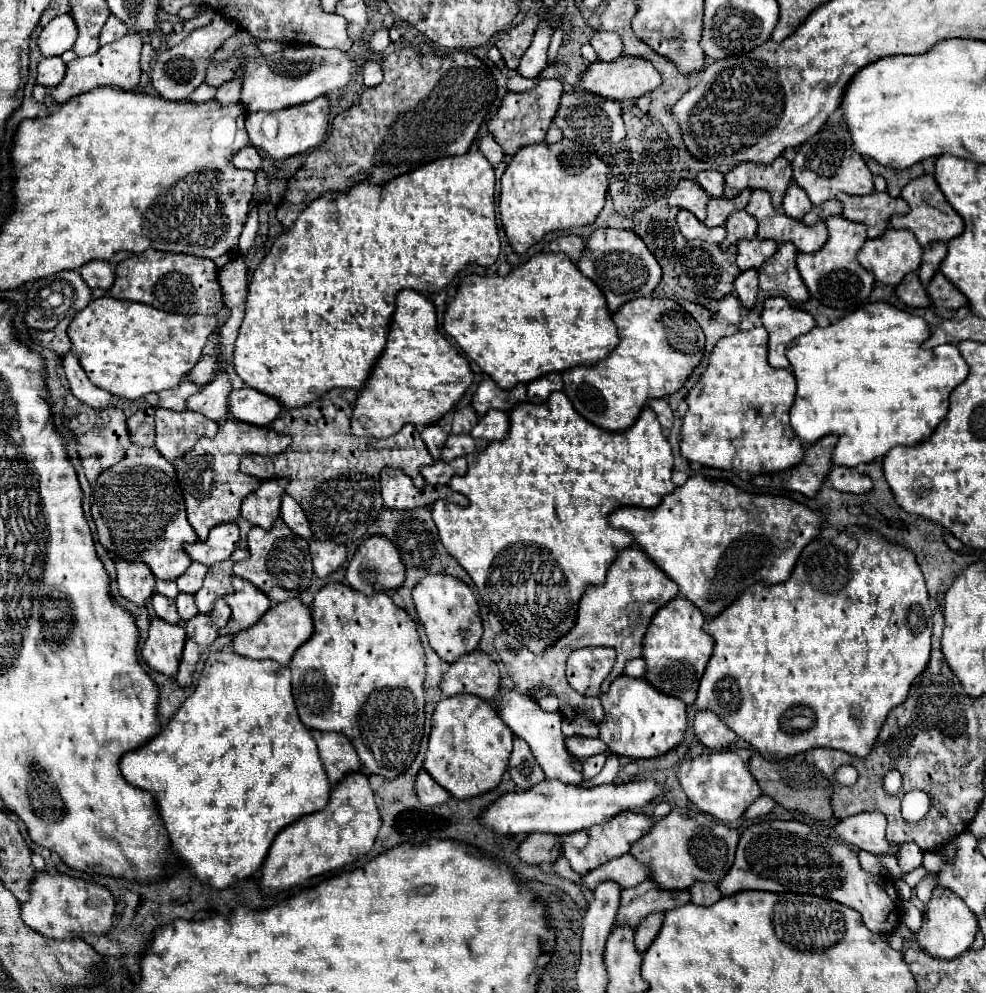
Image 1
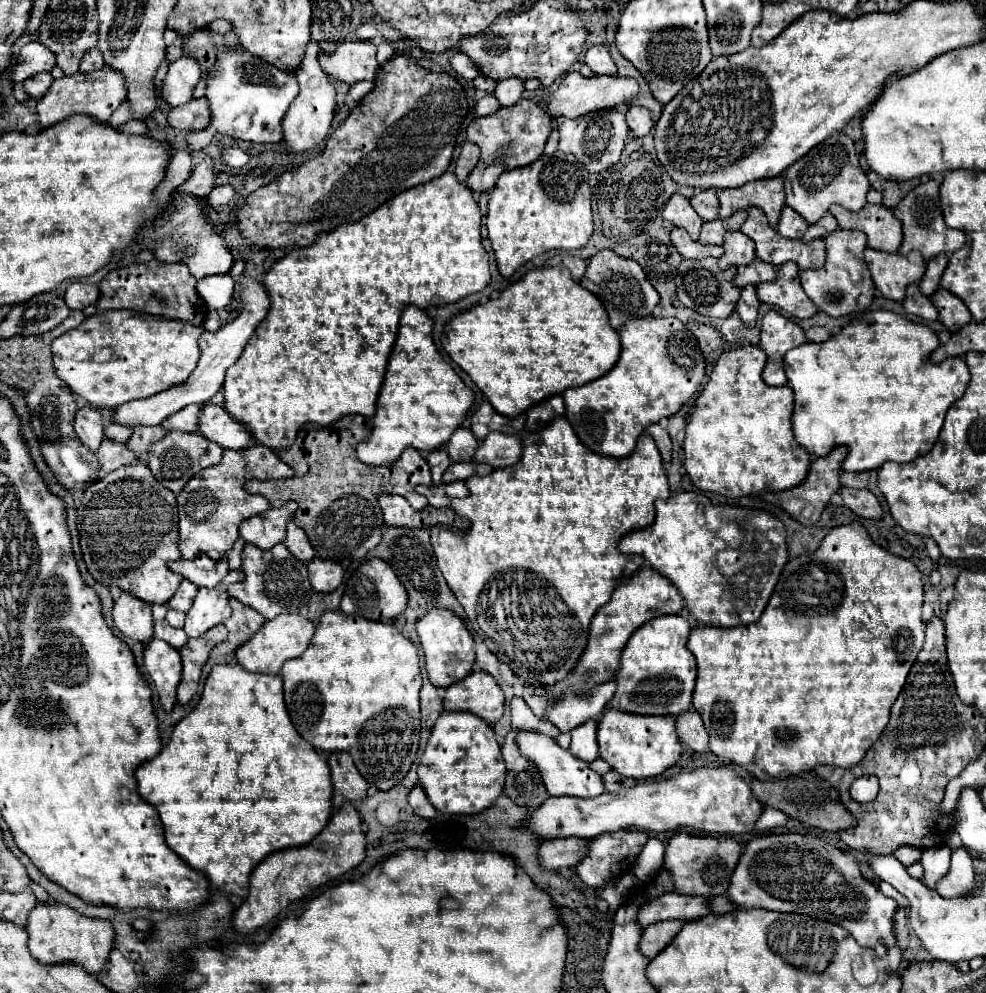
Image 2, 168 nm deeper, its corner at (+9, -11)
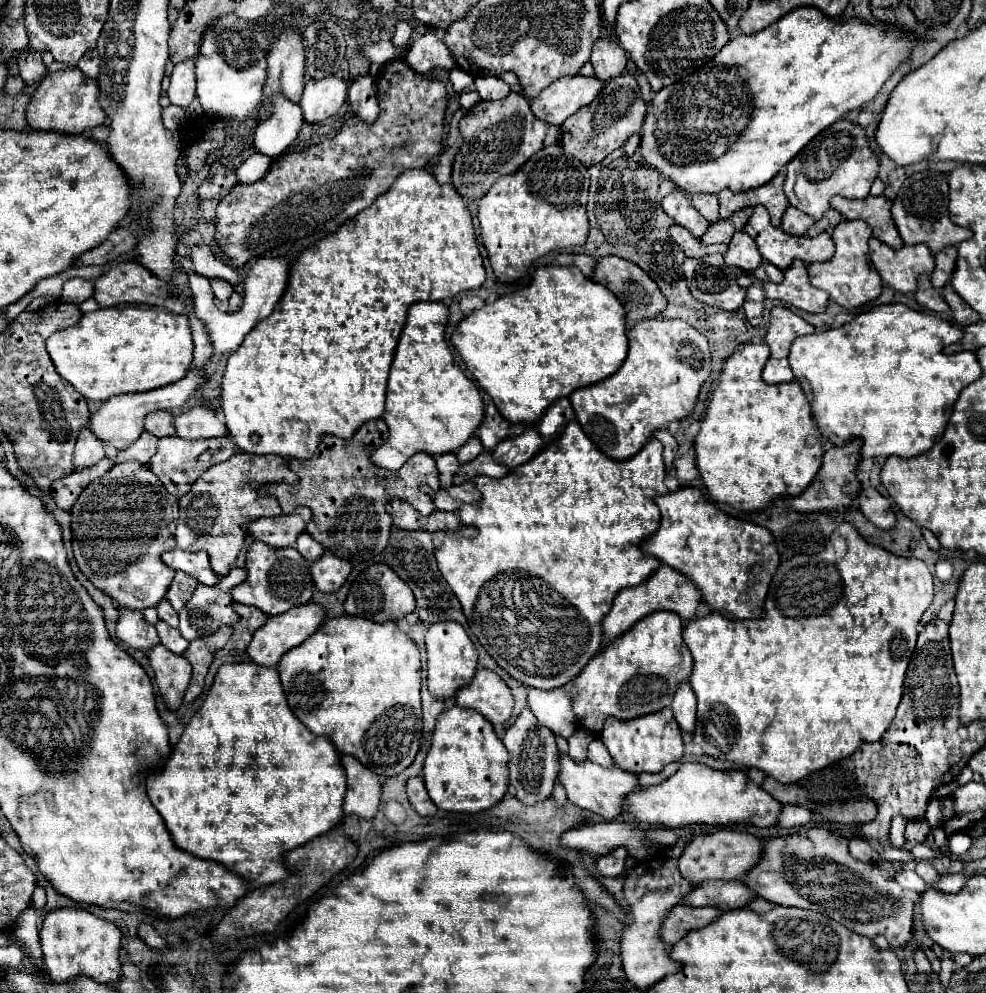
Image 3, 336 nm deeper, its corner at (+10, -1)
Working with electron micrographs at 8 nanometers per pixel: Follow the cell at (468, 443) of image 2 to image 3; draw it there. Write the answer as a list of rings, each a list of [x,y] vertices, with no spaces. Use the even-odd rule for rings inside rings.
[[[471,437],[471,439],[457,451],[457,459],[459,459],[459,463],[467,463],[467,461],[475,459],[481,451],[483,451],[481,441],[479,441],[477,437]]]

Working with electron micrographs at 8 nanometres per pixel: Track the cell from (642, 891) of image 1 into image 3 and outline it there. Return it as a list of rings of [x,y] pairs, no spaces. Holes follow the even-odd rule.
[[[707,881],[705,885],[689,891],[681,903],[689,907],[717,907],[719,911],[745,907],[755,893],[751,893],[743,881]]]

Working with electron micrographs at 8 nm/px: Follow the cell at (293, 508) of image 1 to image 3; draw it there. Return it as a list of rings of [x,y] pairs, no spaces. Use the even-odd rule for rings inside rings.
[[[303,531],[301,535],[297,535],[295,549],[301,551],[301,555],[305,555],[307,561],[315,561],[315,559],[319,559],[319,557],[323,555],[323,551],[325,551],[325,549],[321,547],[321,543],[317,543],[307,531]]]

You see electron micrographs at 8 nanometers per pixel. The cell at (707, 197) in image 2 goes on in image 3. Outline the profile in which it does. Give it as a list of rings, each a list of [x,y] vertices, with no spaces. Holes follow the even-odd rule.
[[[693,193],[691,195],[691,203],[693,207],[705,217],[709,219],[709,223],[719,219],[719,203],[717,203],[717,195],[709,195],[709,193]]]

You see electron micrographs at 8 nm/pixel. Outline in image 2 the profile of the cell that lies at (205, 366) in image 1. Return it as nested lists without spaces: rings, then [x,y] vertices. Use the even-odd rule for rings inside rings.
[[[242,277],[240,279],[240,301],[242,301],[242,309],[240,315],[232,321],[222,325],[222,329],[210,333],[204,331],[198,339],[200,343],[200,361],[196,365],[196,369],[192,371],[192,375],[188,377],[186,383],[178,385],[178,387],[170,387],[162,393],[156,393],[154,397],[146,397],[146,399],[136,399],[136,401],[128,401],[124,405],[118,405],[112,413],[112,421],[124,427],[136,427],[136,425],[160,425],[166,417],[170,417],[172,413],[192,405],[192,403],[206,403],[210,401],[224,383],[224,375],[226,369],[230,365],[234,365],[238,361],[238,357],[242,355],[248,339],[254,335],[256,327],[260,325],[260,321],[266,317],[268,309],[270,309],[270,299],[266,293],[266,287],[262,283],[262,279],[252,279],[252,277]]]

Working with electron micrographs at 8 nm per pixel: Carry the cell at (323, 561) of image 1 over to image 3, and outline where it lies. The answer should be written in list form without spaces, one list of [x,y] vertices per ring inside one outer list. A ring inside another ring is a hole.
[[[325,551],[325,555],[321,555],[321,559],[313,561],[313,565],[311,565],[313,581],[315,581],[317,589],[323,593],[337,591],[345,583],[349,571],[351,571],[351,563],[335,557],[329,551]]]

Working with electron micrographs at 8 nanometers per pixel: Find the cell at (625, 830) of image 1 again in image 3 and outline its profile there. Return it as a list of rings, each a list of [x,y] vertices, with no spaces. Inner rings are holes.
[[[617,847],[617,849],[609,851],[607,855],[597,857],[595,859],[595,867],[605,877],[617,877],[617,875],[623,873],[625,859],[627,859],[627,849],[625,847]]]

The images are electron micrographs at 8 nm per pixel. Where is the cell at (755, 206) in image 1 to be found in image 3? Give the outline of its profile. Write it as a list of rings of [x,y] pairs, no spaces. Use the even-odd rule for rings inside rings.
[[[757,205],[753,215],[749,217],[749,223],[745,225],[745,231],[755,239],[757,247],[759,247],[759,253],[763,255],[765,261],[785,269],[789,267],[789,263],[793,263],[795,259],[801,259],[803,263],[813,263],[813,261],[827,261],[833,257],[835,253],[835,245],[831,241],[831,237],[827,233],[821,233],[817,237],[795,237],[795,235],[785,235],[785,231],[781,231],[779,227],[773,227],[771,221],[769,221],[769,213],[765,207]]]

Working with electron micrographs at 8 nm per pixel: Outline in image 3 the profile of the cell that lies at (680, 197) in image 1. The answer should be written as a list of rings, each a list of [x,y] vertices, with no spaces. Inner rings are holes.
[[[679,189],[671,191],[661,201],[661,207],[677,225],[687,227],[695,237],[701,237],[709,227],[709,223],[705,223],[705,219],[701,219],[701,215],[697,215],[697,209],[691,205],[691,199]]]

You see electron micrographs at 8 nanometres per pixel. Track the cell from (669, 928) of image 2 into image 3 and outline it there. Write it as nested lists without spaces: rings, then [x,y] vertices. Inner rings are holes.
[[[677,905],[673,907],[661,923],[661,941],[671,949],[677,939],[687,935],[691,929],[699,929],[709,925],[721,911],[715,907],[687,907]]]

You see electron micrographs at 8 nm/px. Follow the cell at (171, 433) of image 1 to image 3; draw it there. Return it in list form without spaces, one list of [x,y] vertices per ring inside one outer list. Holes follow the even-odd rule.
[[[171,435],[167,439],[159,439],[159,449],[153,455],[153,459],[149,461],[151,471],[161,479],[161,483],[165,485],[165,489],[173,495],[173,497],[181,497],[183,493],[187,493],[191,489],[191,485],[213,465],[227,461],[233,453],[237,451],[237,447],[233,445],[233,441],[229,437],[217,437],[217,439],[181,439],[177,435]]]

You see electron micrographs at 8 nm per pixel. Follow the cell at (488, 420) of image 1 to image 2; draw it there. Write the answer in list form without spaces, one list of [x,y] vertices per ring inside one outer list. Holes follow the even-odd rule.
[[[488,433],[484,441],[480,441],[480,447],[476,451],[474,461],[492,465],[494,469],[512,467],[522,457],[522,439],[504,435],[504,433]]]

